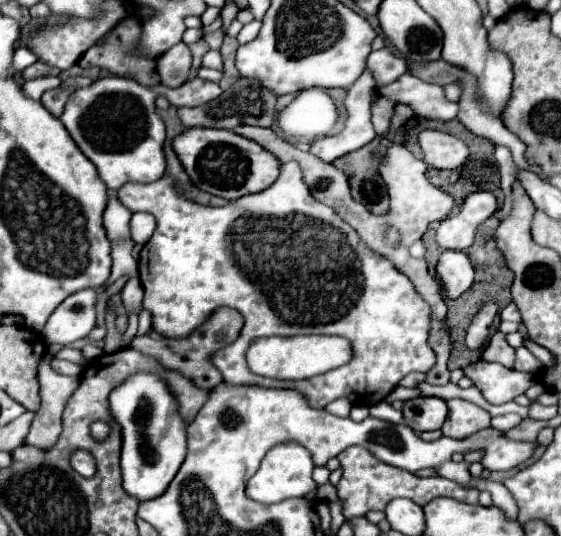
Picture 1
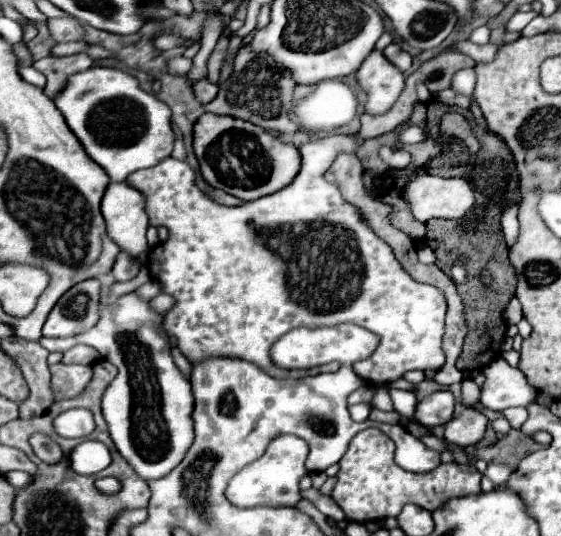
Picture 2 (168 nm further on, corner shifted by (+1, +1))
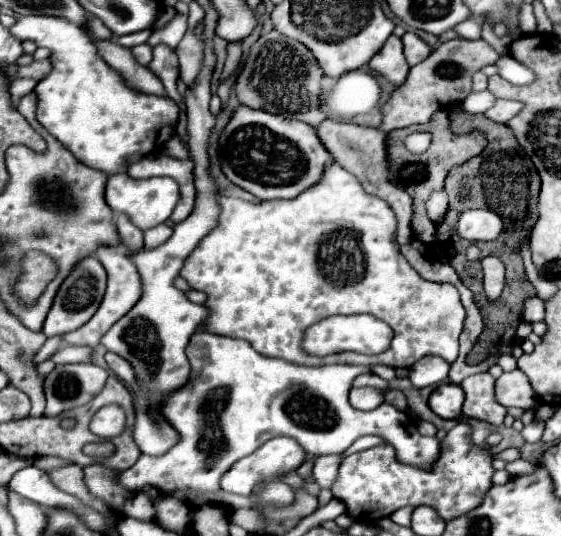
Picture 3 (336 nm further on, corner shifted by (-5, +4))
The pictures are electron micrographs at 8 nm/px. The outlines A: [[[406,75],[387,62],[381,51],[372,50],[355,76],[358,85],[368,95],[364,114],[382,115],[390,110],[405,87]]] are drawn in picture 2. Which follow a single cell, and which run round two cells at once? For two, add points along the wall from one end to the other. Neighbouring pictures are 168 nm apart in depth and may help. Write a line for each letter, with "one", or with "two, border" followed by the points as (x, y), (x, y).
A: one

